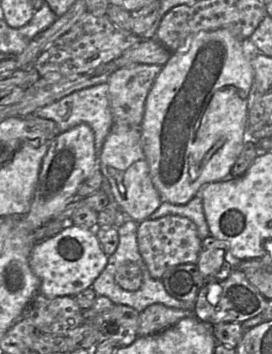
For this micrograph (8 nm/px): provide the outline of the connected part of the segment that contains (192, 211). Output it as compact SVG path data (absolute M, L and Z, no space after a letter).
M196 195L186 204L173 204L164 200L149 219L157 219L166 215L179 215L192 220L197 226L198 235L201 240L210 235L204 213L203 200L200 195Z

